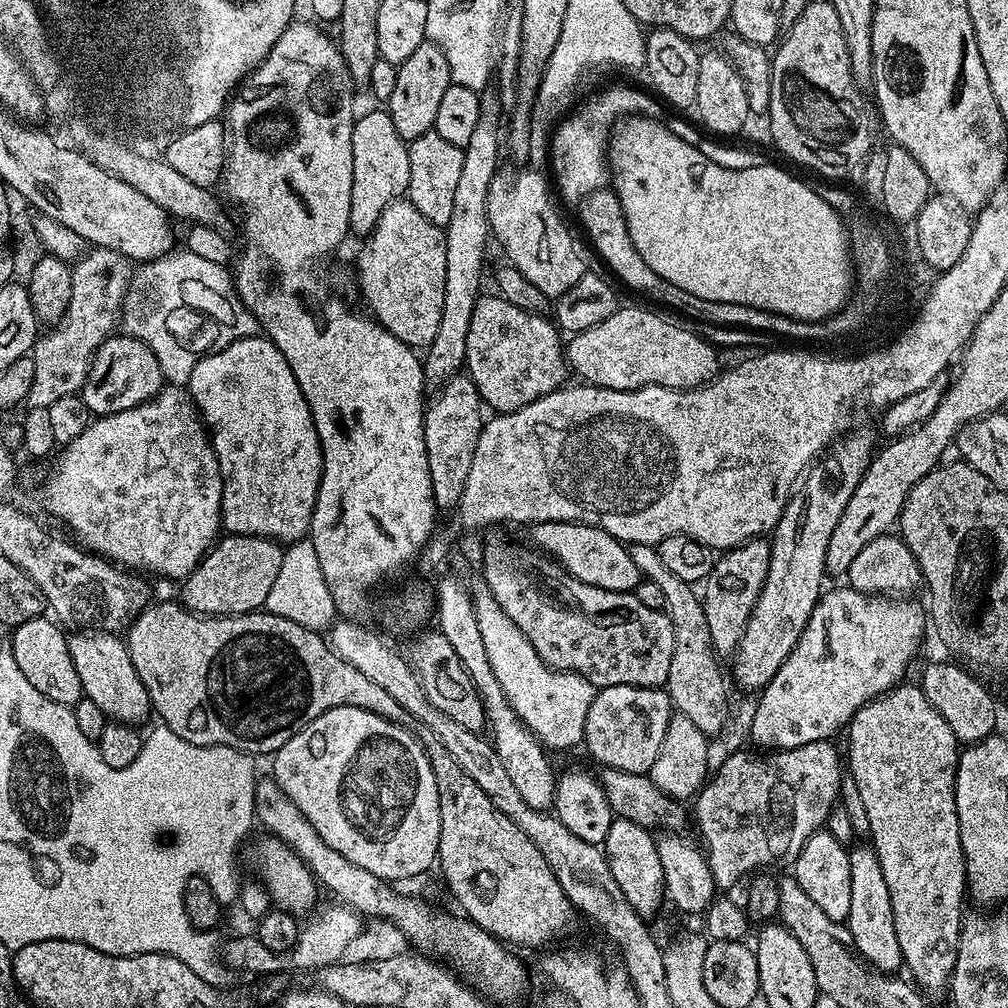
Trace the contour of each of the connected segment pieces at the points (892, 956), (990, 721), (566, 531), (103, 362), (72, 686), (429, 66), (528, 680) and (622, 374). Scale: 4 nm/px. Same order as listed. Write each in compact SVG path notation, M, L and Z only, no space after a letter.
M857 843L848 848L848 865L850 894L846 923L856 948L873 968L879 968L888 974L895 973L896 967L899 969L902 961L898 934L894 930L894 910L890 906L890 890L886 890L886 878L882 878L882 866L878 862L878 854L867 843Z
M956 664L926 665L924 677L918 680L918 686L926 694L930 706L934 706L934 710L938 710L942 718L946 718L946 726L954 730L956 741L967 746L985 740L997 731L996 700L988 693L988 688L982 681L975 680L968 673L971 671L967 667Z
M542 522L531 525L527 531L529 538L532 539L533 549L556 561L564 571L590 586L598 586L606 591L635 593L637 586L640 585L642 575L631 561L627 547L606 530L589 524Z
M113 334L104 340L102 346L92 355L92 365L88 367L86 382L78 395L84 399L89 413L99 418L130 410L151 400L160 393L165 384L158 358L154 358L154 354L141 340L135 340L131 334Z
M43 614L13 627L10 634L10 650L14 654L14 662L18 662L18 670L26 674L30 686L34 686L34 690L46 694L46 698L54 702L75 706L84 696L84 691L78 678L78 670L74 670L74 658L70 658L65 629L55 619Z
M425 42L397 67L397 82L394 92L386 103L386 111L394 122L394 130L406 142L417 140L422 134L433 131L438 118L438 105L442 103L442 94L446 94L452 83L450 66L446 62L446 54L438 45Z
M490 591L476 592L474 603L478 630L482 630L482 643L486 645L490 666L494 666L494 674L502 690L506 690L506 698L510 698L510 706L514 706L520 721L536 735L545 749L579 745L584 739L586 714L597 689L577 673L561 672L547 665L527 640L526 634L522 634L522 630L503 613Z
M620 306L614 314L610 314L610 318L606 318L606 322L598 322L598 326L590 326L590 330L577 332L569 339L572 340L569 344L567 341L566 364L580 375L581 381L594 384L597 388L613 388L623 392L644 388L648 384L657 384L663 388L697 388L717 375L722 364L716 361L717 349L709 344L699 331L688 328L671 324L648 308Z

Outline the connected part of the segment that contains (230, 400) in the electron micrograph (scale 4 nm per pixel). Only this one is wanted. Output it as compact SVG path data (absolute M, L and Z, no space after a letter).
M257 334L236 340L221 352L211 352L196 361L186 391L204 421L222 474L220 522L225 533L234 536L265 536L267 540L293 542L305 539L312 527L312 515L324 469L318 430L308 400L294 378L294 370L271 340Z

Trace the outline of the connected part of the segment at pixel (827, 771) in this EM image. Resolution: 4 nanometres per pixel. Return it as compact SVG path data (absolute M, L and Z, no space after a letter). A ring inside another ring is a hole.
M819 740L797 748L772 750L767 754L739 750L731 753L717 772L711 773L710 779L694 797L694 824L696 820L701 838L708 843L706 857L714 877L747 877L763 869L760 867L771 860L780 860L783 856L794 858L804 843L827 825L830 810L838 804L842 775L842 756L836 753L834 745L827 740ZM724 848L728 848L728 864L724 864Z

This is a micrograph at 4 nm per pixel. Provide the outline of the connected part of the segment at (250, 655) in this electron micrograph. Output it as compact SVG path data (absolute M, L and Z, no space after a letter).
M175 602L176 604L156 603L149 603L148 607L143 608L136 615L136 619L128 625L126 643L130 654L130 662L134 666L134 670L138 670L138 678L142 678L142 686L146 686L155 715L158 714L164 719L161 720L163 727L174 730L174 734L178 734L178 738L182 738L194 746L218 746L221 744L222 746L235 748L237 752L245 754L257 754L256 752L275 754L283 744L290 742L290 738L294 738L294 734L301 732L310 722L314 722L314 718L318 718L322 714L326 714L326 710L334 710L338 706L361 708L367 712L378 714L383 720L390 720L393 724L406 726L408 731L424 747L424 753L428 755L428 761L430 762L430 770L434 770L434 786L438 786L438 802L440 803L438 869L440 868L441 874L444 875L444 880L448 883L448 888L452 891L452 896L456 899L457 906L461 908L459 911L473 924L480 928L485 928L497 940L508 946L525 944L528 948L541 947L540 949L543 949L545 946L552 946L560 942L555 942L555 940L562 939L575 926L576 920L578 921L576 908L570 902L570 898L566 898L562 886L558 886L558 878L554 878L554 870L547 864L546 858L542 858L542 850L538 850L538 846L534 846L534 842L530 842L530 838L526 838L526 834L522 834L522 830L518 830L518 826L514 826L514 822L510 822L510 818L506 818L506 814L502 814L502 810L498 810L494 806L494 802L490 802L490 798L486 798L482 786L478 786L478 782L474 782L474 778L470 778L470 774L466 774L466 770L462 770L462 766L458 766L458 762L454 762L450 750L446 750L446 746L442 746L442 742L438 742L438 734L431 732L430 726L414 720L406 709L398 706L398 701L384 687L378 686L378 682L372 681L371 678L366 678L366 674L362 674L362 670L358 670L355 666L350 666L350 662L343 660L337 652L333 652L329 641L319 631L312 631L306 626L299 625L298 622L278 617L274 613L265 610L243 612L240 616L206 616L199 612L188 611L183 603L180 602Z

